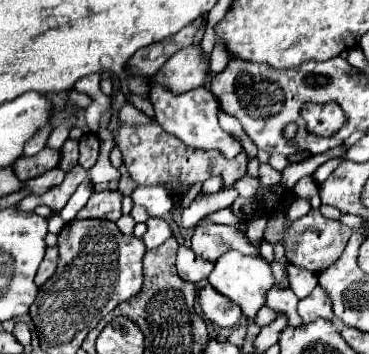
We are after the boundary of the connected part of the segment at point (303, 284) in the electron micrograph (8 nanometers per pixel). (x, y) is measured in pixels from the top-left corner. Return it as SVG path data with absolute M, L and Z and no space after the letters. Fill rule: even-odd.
M287 265L287 277L289 277L289 287L293 289L293 293L303 299L307 297L313 287L317 285L317 273L311 273L311 271L301 271L299 267L295 265Z

